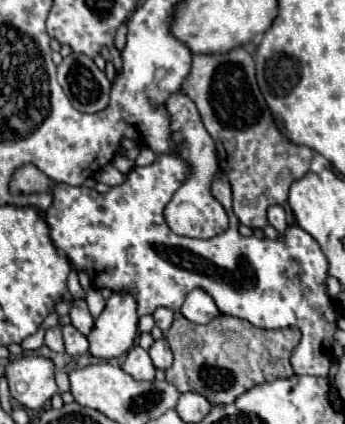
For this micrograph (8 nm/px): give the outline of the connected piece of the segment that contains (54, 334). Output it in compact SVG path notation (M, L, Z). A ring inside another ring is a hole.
M59 327L47 329L47 333L45 333L45 345L47 345L51 351L65 351L65 347L63 347L63 337L61 337L61 329L59 329Z

